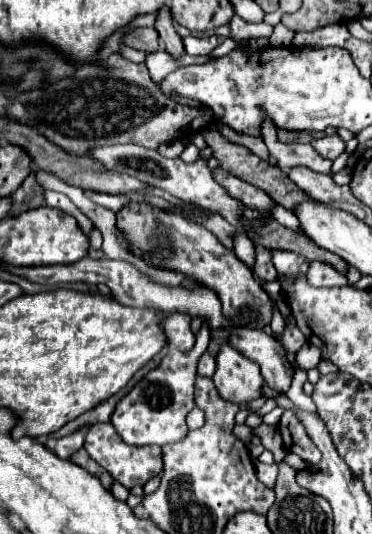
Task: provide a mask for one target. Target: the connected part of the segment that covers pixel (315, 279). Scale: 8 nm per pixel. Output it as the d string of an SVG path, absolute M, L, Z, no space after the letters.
M312 262L310 270L308 270L308 284L312 286L344 286L348 284L346 276L342 276L340 272L336 272L332 266L324 264L324 262Z

